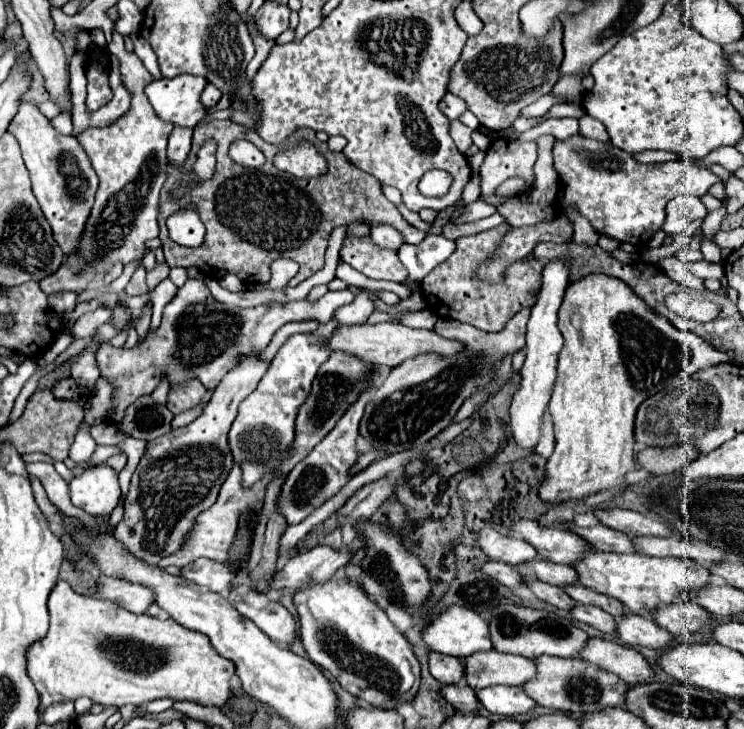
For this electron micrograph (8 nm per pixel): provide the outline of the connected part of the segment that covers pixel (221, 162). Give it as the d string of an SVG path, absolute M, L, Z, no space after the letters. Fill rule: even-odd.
M210 120L194 128L192 150L188 154L184 166L186 174L182 180L186 180L192 174L192 162L196 162L196 152L200 150L200 144L204 140L216 140L218 144L216 172L212 180L194 184L182 198L172 200L172 188L180 184L180 180L170 176L160 196L158 237L162 240L166 264L170 268L194 266L204 276L214 280L220 280L226 274L236 274L244 284L256 284L270 280L270 264L274 260L290 258L300 264L298 274L290 280L290 286L298 286L302 280L310 278L314 272L324 268L324 254L328 248L328 240L332 230L338 226L350 226L352 222L358 220L364 220L370 226L382 222L394 226L402 234L406 244L420 244L424 240L424 232L408 224L398 212L398 208L386 200L380 182L376 178L350 164L342 152L330 152L324 142L316 140L316 132L312 132L310 128L296 130L292 138L286 140L286 144L288 148L294 148L300 142L308 140L312 146L318 148L318 152L328 162L328 172L318 178L292 178L290 174L276 170L272 158L278 154L278 146L260 140L260 136L254 130L234 124L232 120ZM238 138L256 144L266 156L266 166L250 170L232 162L228 156L228 146ZM182 200L188 200L188 204L196 204L196 208L200 210L200 218L206 226L206 238L198 248L180 246L172 242L168 236L166 218L176 210L180 210Z

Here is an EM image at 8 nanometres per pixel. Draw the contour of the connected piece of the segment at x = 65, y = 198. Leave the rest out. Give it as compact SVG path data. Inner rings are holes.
M20 100L18 114L8 126L8 132L18 140L22 148L24 164L32 178L34 196L52 226L54 238L60 244L62 252L74 252L76 242L84 230L84 220L90 214L98 178L90 166L90 160L74 136L64 136L56 132L52 122L38 110L36 104Z

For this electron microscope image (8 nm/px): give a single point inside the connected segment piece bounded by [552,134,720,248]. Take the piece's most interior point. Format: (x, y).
(623, 199)

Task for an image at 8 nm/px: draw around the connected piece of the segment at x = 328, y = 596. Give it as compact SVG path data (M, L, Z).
M342 582L314 584L294 594L300 616L300 638L314 664L328 670L344 690L374 708L396 710L414 684L406 658L408 642L360 586Z

